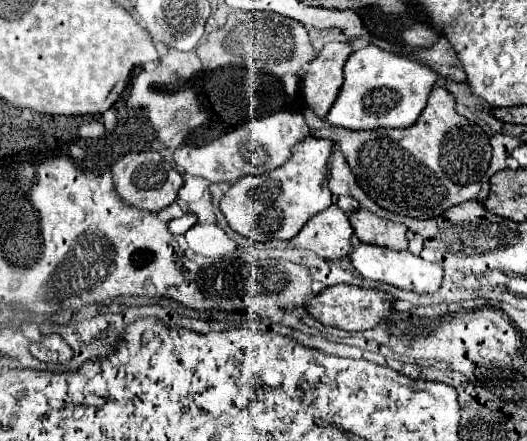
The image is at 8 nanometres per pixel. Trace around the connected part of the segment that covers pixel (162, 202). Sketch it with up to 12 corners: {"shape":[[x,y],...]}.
{"shape":[[125,154],[111,168],[125,204],[159,212],[183,176],[161,154]]}

